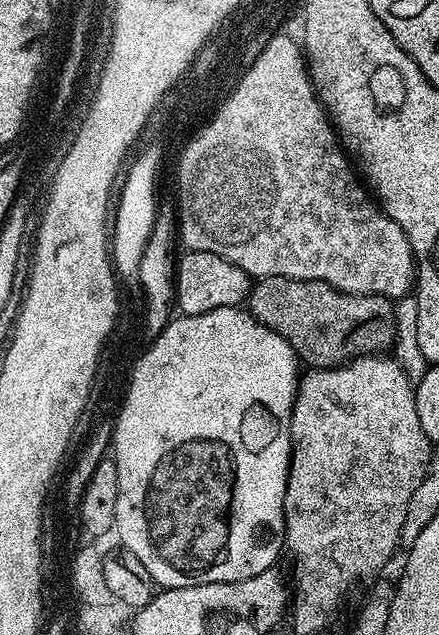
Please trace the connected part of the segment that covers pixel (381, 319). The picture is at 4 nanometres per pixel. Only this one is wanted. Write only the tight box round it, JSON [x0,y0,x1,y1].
[248,277,396,369]

